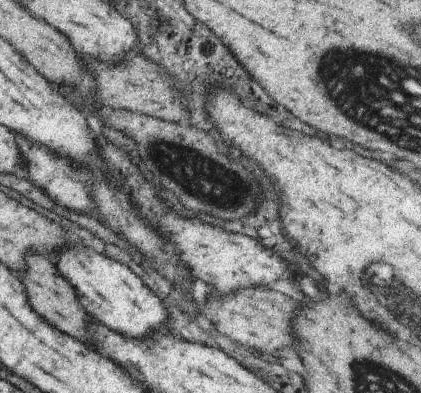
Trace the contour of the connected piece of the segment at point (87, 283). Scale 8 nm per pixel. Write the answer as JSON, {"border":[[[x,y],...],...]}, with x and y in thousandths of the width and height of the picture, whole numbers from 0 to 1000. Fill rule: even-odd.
{"border":[[[162,603],[150,628],[107,651],[114,651],[140,700],[176,733],[200,789],[238,814],[252,835],[280,840],[295,855],[337,860],[394,814],[394,789],[385,784],[380,763],[333,718],[333,707],[304,677],[238,651],[233,641],[200,631],[190,616],[166,616]]]}

